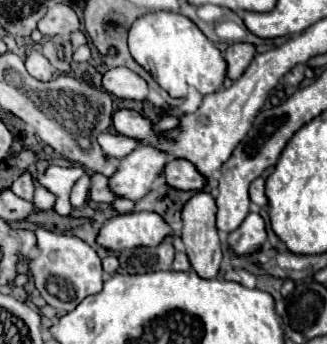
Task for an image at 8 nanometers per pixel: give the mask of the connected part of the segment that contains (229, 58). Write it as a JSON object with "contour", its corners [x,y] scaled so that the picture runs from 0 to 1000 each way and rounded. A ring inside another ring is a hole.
{"contour":[[[706,125],[682,160],[688,160],[694,195],[700,195],[694,224],[719,235],[719,230],[731,230],[743,218],[743,206],[774,177],[780,131],[768,131],[768,125]]]}

